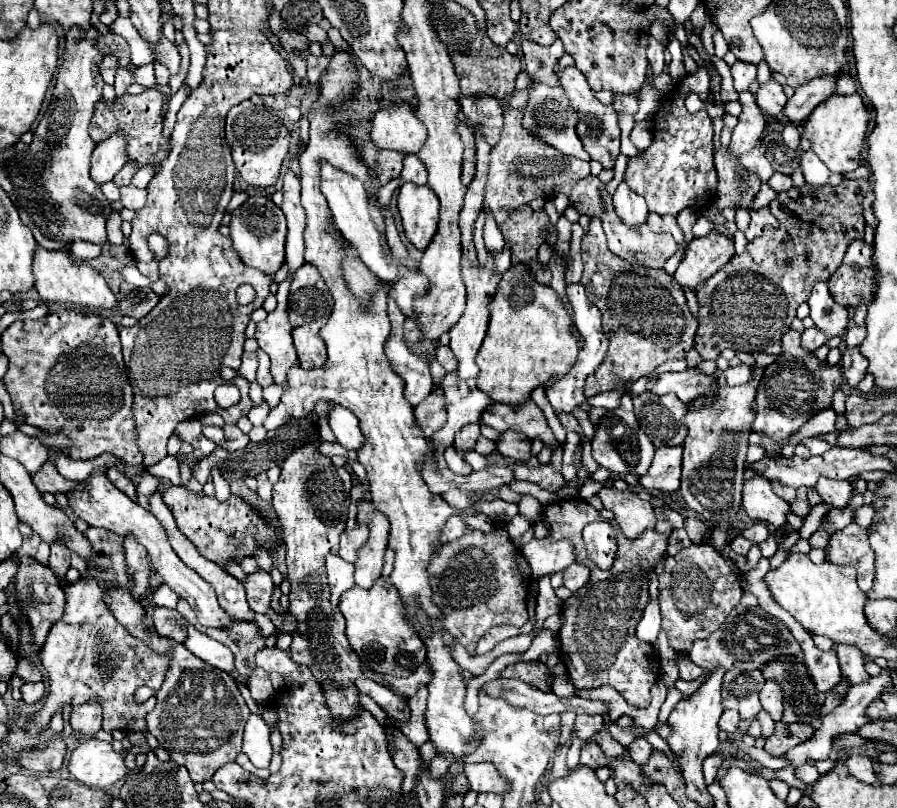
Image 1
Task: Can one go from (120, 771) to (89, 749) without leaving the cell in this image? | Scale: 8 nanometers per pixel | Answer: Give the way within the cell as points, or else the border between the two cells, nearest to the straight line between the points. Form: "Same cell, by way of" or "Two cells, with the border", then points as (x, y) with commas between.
Same cell, by way of (115, 771)

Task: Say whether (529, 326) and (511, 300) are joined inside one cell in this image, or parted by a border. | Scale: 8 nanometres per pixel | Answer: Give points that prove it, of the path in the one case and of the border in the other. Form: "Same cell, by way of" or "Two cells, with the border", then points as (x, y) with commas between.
Same cell, by way of (527, 328)

